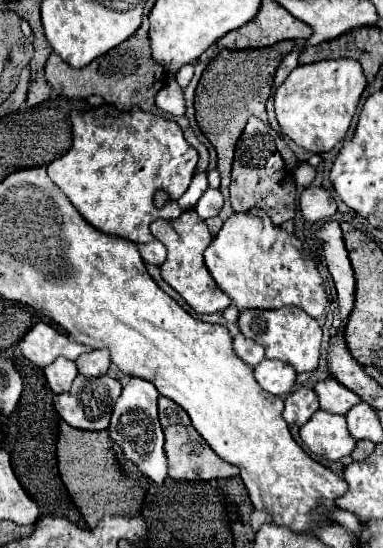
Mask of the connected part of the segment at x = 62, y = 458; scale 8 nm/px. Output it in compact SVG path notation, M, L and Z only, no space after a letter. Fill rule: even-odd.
M61 421L59 429L61 429L57 441L59 475L73 503L79 507L81 515L89 523L89 527L95 527L95 523L103 515L139 511L143 505L145 491L141 487L135 487L135 483L129 481L119 469L109 431L83 431L69 427L65 421Z

